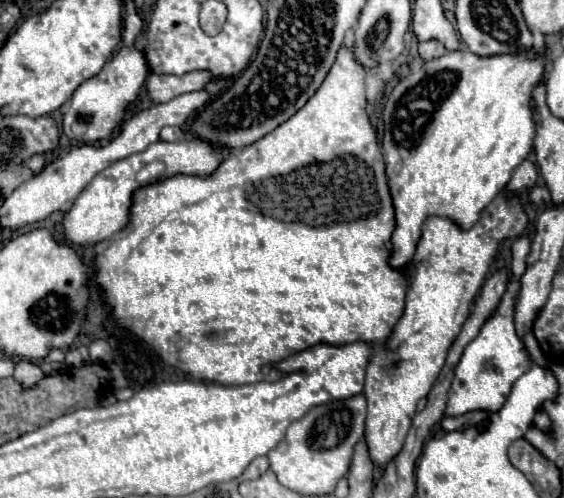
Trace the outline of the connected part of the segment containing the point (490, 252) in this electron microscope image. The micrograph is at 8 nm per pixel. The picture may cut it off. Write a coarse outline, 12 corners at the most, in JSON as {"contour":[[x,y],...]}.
{"contour":[[501,192],[469,230],[431,216],[407,304],[365,376],[375,464],[399,454],[499,242]]}

